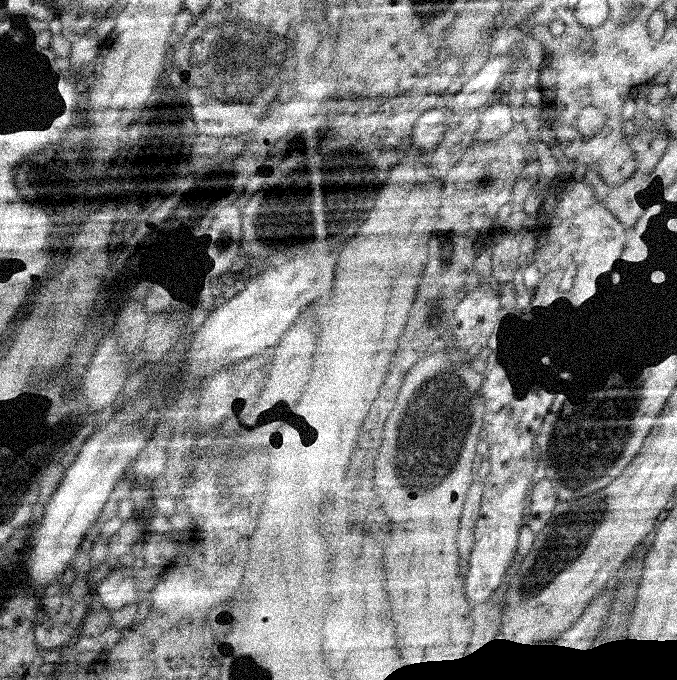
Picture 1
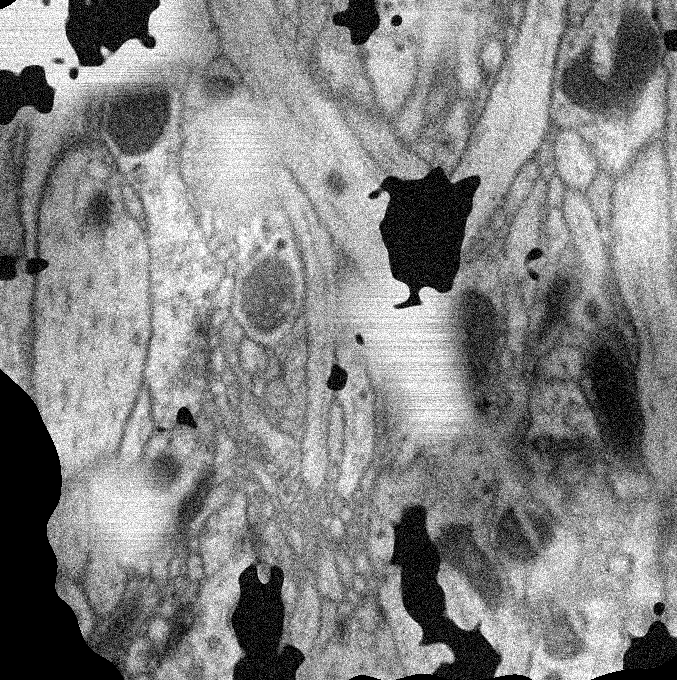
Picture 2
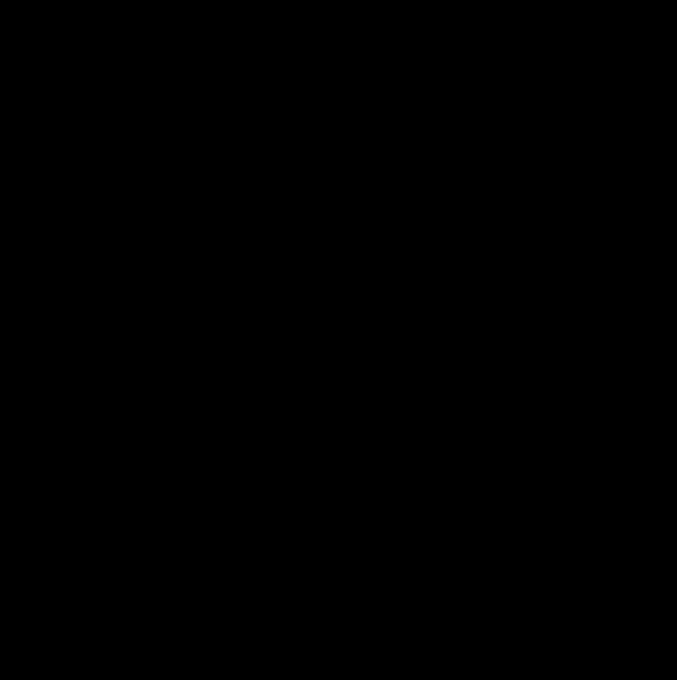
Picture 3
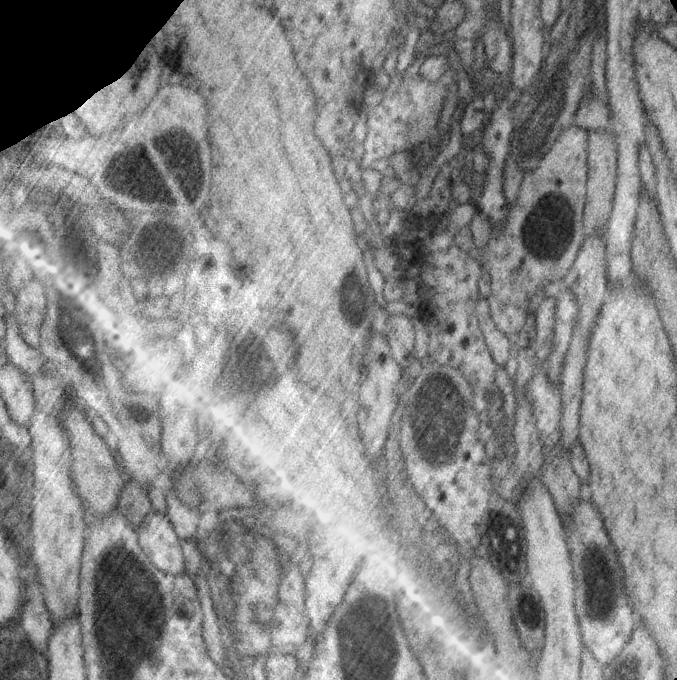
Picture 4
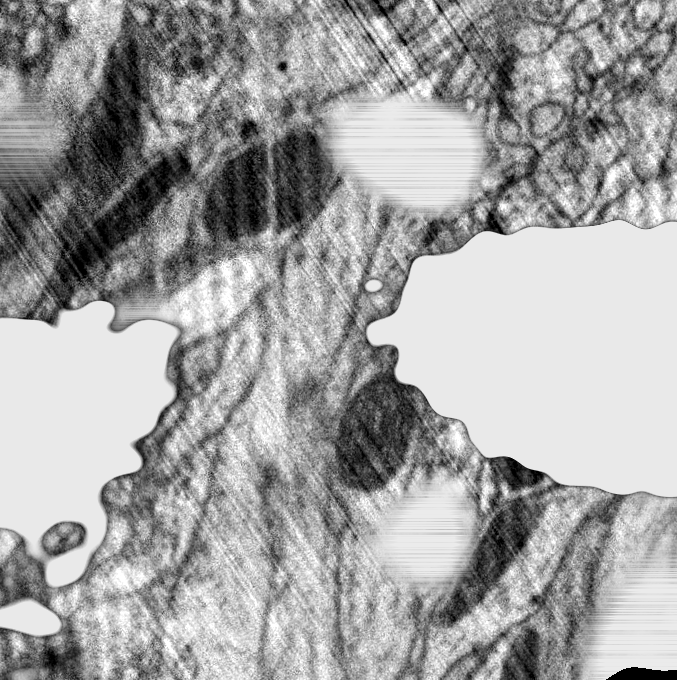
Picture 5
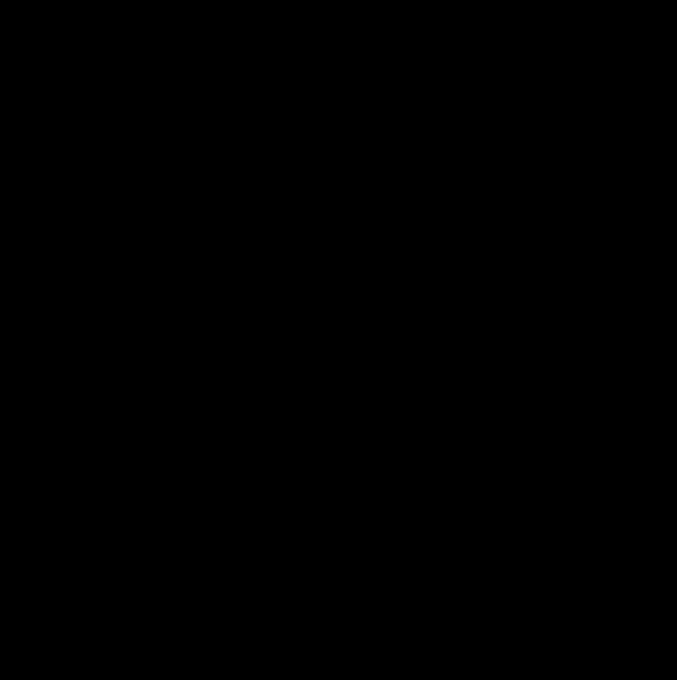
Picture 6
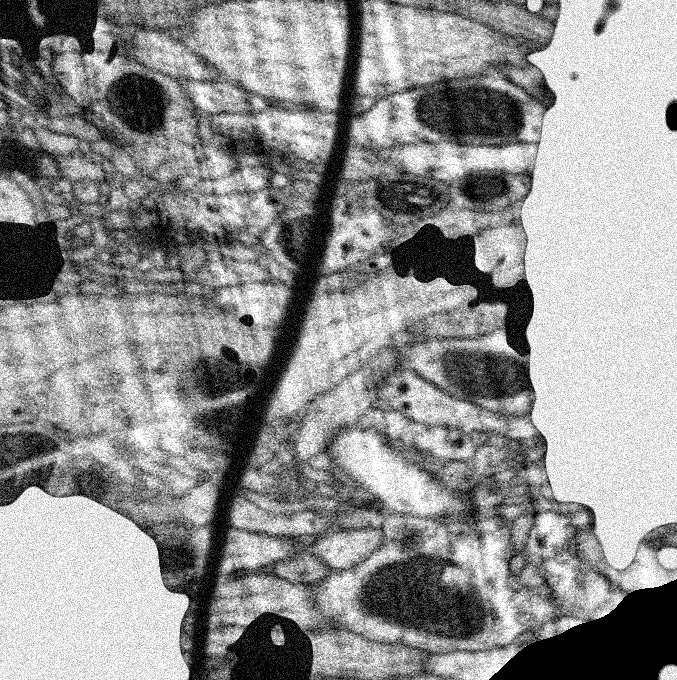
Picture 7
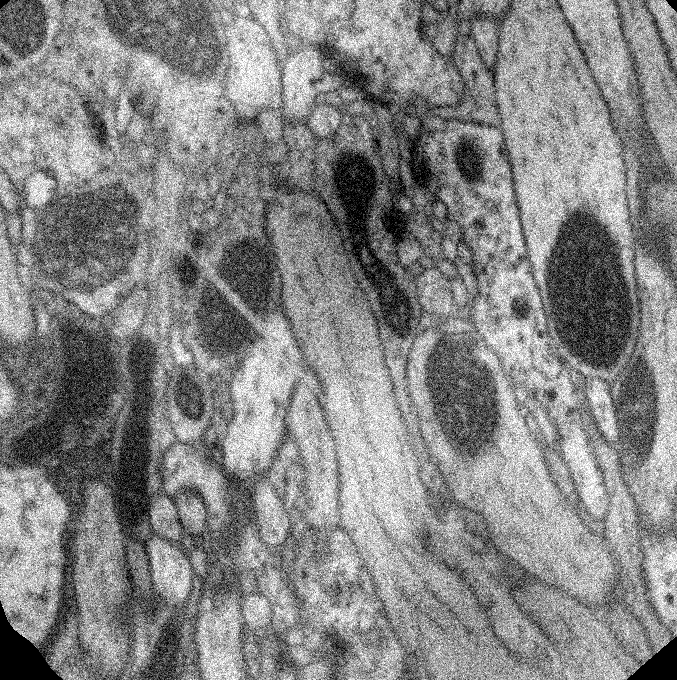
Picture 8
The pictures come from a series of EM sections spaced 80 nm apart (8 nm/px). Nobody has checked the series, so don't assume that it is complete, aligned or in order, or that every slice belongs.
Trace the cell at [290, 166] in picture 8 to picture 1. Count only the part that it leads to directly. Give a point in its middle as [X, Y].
[459, 139]

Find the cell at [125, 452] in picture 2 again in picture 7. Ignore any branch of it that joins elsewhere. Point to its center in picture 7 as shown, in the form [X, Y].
[212, 96]

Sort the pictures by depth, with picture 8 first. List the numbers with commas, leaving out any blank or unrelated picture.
8, 1, 5, 2, 7, 4

